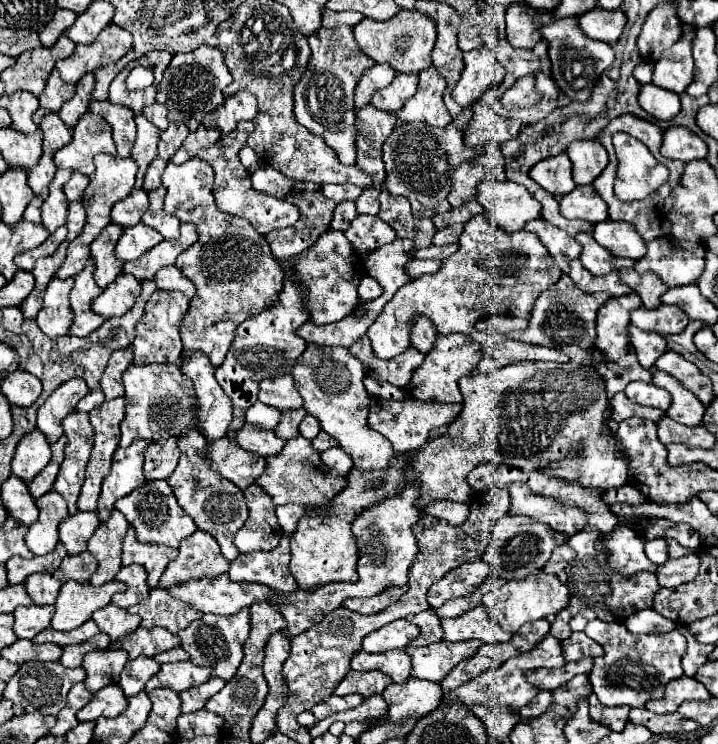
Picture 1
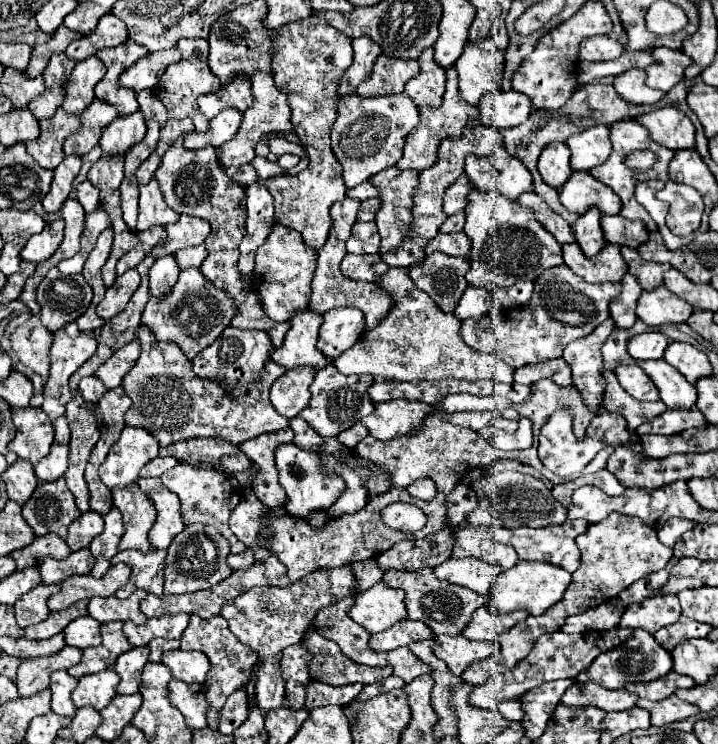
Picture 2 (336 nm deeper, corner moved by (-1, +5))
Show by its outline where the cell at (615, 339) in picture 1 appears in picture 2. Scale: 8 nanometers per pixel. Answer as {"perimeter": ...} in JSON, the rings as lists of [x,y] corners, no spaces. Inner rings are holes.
{"perimeter":[[[627,273],[621,281],[623,285],[623,291],[609,303],[609,313],[611,313],[611,319],[615,321],[617,327],[633,327],[633,323],[637,321],[637,315],[635,315],[635,303],[637,303],[637,297],[641,295],[643,289],[639,289],[639,281],[635,279],[635,275]]]}

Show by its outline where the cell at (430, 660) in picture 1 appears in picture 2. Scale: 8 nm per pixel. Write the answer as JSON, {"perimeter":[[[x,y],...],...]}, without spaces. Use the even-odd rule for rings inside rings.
{"perimeter":[[[439,635],[435,637],[433,653],[445,661],[453,675],[461,675],[473,661],[481,661],[495,653],[495,645],[487,641],[471,641],[463,635]]]}

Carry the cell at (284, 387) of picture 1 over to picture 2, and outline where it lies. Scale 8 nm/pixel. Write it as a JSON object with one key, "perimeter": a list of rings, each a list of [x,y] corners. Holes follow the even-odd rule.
{"perimeter":[[[147,325],[139,327],[137,341],[141,345],[141,355],[135,367],[123,377],[123,389],[133,401],[125,413],[125,423],[149,431],[159,439],[161,447],[169,447],[175,441],[191,437],[221,437],[233,445],[239,445],[257,435],[289,427],[289,421],[279,415],[269,401],[273,381],[285,373],[273,359],[267,359],[259,381],[227,393],[221,383],[195,375],[185,353],[175,347],[175,343],[155,339]]]}

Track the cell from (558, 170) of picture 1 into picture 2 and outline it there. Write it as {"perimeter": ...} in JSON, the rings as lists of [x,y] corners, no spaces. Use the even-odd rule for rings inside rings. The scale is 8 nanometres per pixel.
{"perimeter":[[[549,143],[539,157],[537,169],[539,169],[541,177],[555,189],[561,189],[571,175],[569,153],[571,151],[565,143]]]}

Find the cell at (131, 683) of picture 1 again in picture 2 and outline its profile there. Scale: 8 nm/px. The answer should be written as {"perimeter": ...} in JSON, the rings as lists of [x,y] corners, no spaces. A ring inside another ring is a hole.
{"perimeter":[[[133,647],[129,651],[125,651],[123,655],[117,657],[115,661],[115,671],[119,675],[119,687],[117,693],[121,695],[131,695],[139,691],[139,683],[141,683],[141,671],[143,665],[147,663],[149,657],[149,647]]]}

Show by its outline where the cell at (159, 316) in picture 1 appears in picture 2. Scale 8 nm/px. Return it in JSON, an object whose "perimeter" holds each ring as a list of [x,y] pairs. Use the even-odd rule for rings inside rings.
{"perimeter":[[[167,255],[163,259],[157,259],[155,265],[149,269],[151,295],[157,295],[157,297],[167,295],[167,291],[171,291],[171,287],[175,285],[177,277],[179,277],[179,267],[175,261],[175,255]]]}

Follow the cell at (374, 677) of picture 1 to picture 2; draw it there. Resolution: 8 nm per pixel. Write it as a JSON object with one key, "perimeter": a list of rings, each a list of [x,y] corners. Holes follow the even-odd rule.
{"perimeter":[[[305,631],[305,645],[311,645],[311,679],[327,685],[349,685],[349,683],[375,683],[393,673],[393,667],[367,667],[345,657],[335,643],[323,639],[317,631]]]}

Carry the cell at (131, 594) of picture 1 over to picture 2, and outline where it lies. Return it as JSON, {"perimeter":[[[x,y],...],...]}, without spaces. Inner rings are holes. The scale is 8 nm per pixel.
{"perimeter":[[[151,549],[147,553],[141,551],[119,551],[111,563],[127,563],[131,571],[131,579],[123,585],[115,595],[119,599],[127,599],[135,589],[145,589],[153,595],[163,595],[163,571],[165,571],[165,553],[163,549]]]}

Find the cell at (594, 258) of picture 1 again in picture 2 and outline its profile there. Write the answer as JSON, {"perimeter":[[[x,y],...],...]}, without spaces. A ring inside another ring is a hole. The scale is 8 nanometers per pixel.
{"perimeter":[[[591,207],[573,225],[573,235],[577,239],[577,245],[583,249],[585,257],[597,255],[601,247],[607,243],[603,237],[603,229],[599,225],[599,219],[601,219],[601,213],[595,207]]]}

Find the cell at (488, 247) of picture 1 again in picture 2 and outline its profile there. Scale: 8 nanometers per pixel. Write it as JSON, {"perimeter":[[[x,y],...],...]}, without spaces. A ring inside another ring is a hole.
{"perimeter":[[[471,191],[465,213],[465,233],[471,239],[471,269],[467,273],[469,285],[497,291],[519,279],[535,281],[545,269],[563,263],[561,245],[551,237],[551,233],[541,227],[531,211],[505,195],[499,195],[499,191]]]}

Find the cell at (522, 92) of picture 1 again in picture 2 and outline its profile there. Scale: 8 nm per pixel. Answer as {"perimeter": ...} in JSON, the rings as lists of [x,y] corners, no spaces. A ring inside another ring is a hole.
{"perimeter":[[[587,1],[585,7],[581,7],[579,13],[575,13],[569,21],[561,23],[559,27],[551,29],[539,43],[535,45],[535,51],[523,59],[523,67],[515,71],[513,75],[513,89],[519,93],[525,93],[535,109],[559,109],[567,103],[567,99],[573,95],[575,83],[577,83],[577,67],[575,59],[579,53],[579,43],[587,37],[595,35],[607,35],[611,33],[613,23],[609,19],[609,13],[601,5],[601,1]]]}

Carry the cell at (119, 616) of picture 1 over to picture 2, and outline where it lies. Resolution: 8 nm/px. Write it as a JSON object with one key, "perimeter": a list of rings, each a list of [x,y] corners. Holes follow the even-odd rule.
{"perimeter":[[[135,591],[129,599],[119,597],[91,597],[89,599],[89,615],[99,623],[111,621],[133,621],[143,625],[147,617],[141,613],[139,603],[145,599],[147,591]]]}

